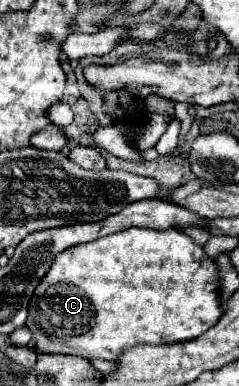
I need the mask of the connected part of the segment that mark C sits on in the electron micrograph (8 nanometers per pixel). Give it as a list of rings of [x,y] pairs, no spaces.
[[[127,228],[59,254],[55,266],[51,266],[47,278],[43,278],[31,298],[27,326],[37,342],[37,352],[47,350],[47,354],[113,360],[127,346],[175,344],[197,338],[213,328],[221,316],[219,268],[217,262],[205,254],[203,246],[195,244],[177,228]]]

